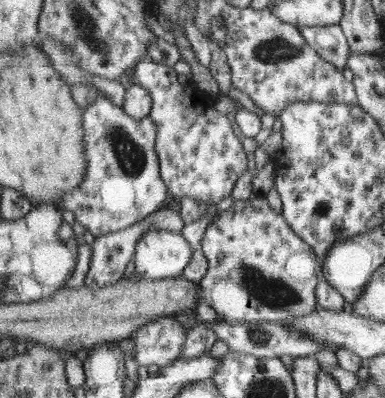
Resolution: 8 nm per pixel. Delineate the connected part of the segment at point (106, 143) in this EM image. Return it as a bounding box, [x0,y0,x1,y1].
[57,92,169,237]

